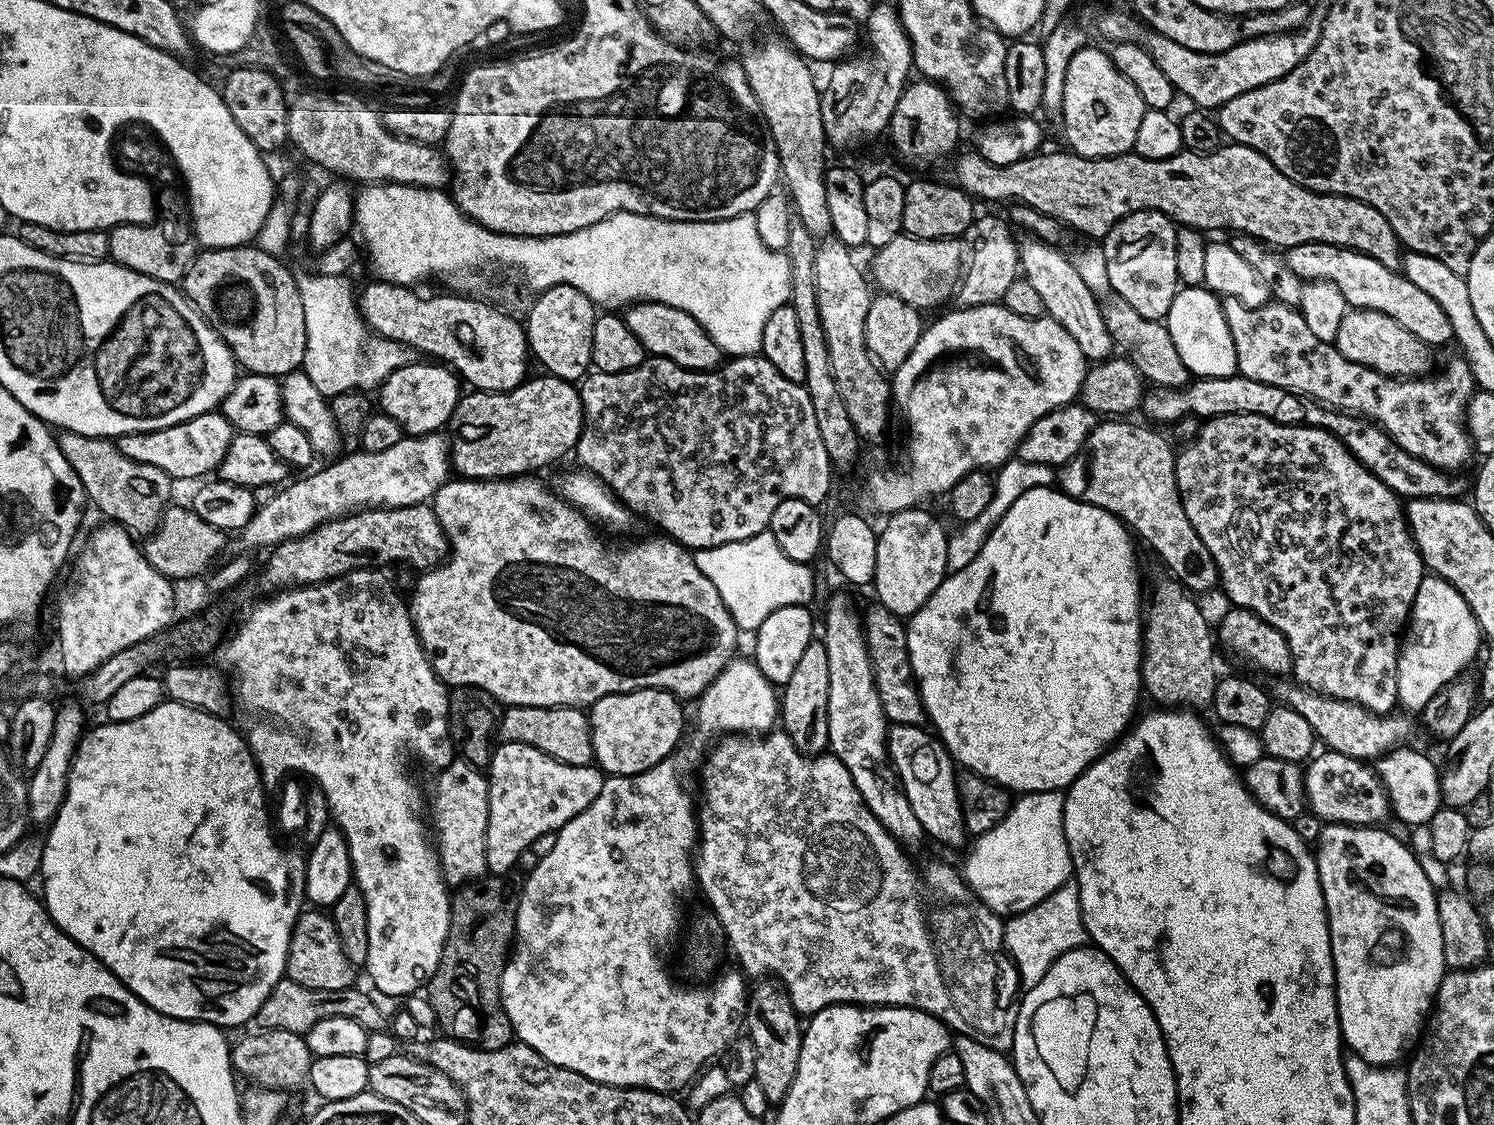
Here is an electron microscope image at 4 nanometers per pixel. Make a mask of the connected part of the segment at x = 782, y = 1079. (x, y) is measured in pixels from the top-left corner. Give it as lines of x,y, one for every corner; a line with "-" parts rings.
760,978
746,996
746,1036
754,1046
754,1070
758,1086
766,1093
769,1105
779,1106
794,1082
798,1054
802,1046
802,1020
790,1002
788,992
772,978

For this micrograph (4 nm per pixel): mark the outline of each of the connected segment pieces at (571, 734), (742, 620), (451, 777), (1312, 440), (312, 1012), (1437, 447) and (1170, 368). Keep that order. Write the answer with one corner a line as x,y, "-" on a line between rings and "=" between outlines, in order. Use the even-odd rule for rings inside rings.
546,706
505,707
504,713
498,716
498,732
500,740
505,744
521,744
534,746
534,750
542,750
550,758
570,766
586,766
594,760
592,745
592,727
588,725
589,713
580,706
563,708
547,708
=
770,531
759,532
754,534
754,538
746,538
742,542
697,548
694,555
698,570
714,582
726,610
730,610
741,633
755,634
758,626
766,622
767,616
774,614
774,610
782,610
782,606
808,606
813,603
812,595
816,592
813,569
802,562
794,562
794,558
786,558
786,554
782,554
782,546
778,546
=
460,758
453,759
445,768
439,769
438,776
440,781
436,784
436,797
432,800
432,820
430,816
434,847
436,855
440,857
444,883
449,886
463,886
481,879
488,872
486,862
488,777
479,767
=
1258,414
1213,416
1199,426
1200,433
1193,438
1192,445
1175,453
1176,489
1180,492
1186,518
1190,518
1190,526
1194,526
1198,538
1202,538
1202,546
1210,550
1210,558
1214,558
1219,587
1224,587
1225,594
1232,599
1231,603
1235,607
1258,614
1262,622
1274,626
1274,630
1284,636
1292,655
1291,675
1300,687
1330,698
1354,702
1377,714
1391,713
1398,704
1398,662
1402,633
1412,614
1418,586
1426,575
1424,560
1408,530
1406,508
1401,497
1389,490
1374,474
1370,474
1370,470
1366,470
1366,466
1362,466
1362,462
1358,462
1358,458
1354,458
1346,446
1342,446
1337,436
1321,428
1309,428
1304,424
1279,424
=
287,978
277,982
274,990
266,994
266,1002
258,1006
254,1024
260,1030
290,1030
306,1034
314,1022
322,1022
322,1018
354,1018
358,1026
367,1032
383,1032
389,1027
390,1020
384,1012
360,989
353,986
346,990
310,990
310,986
298,986
298,982
=
1223,298
1222,303
1226,325
1230,328
1234,342
1234,353
1237,354
1236,371
1239,375
1291,392
1299,392
1301,396
1335,408
1337,412
1350,412
1353,416
1373,420
1395,444
1406,450
1406,454
1425,460
1435,468
1460,470
1460,467
1474,456
1472,437
1469,436
1466,427
1466,413
1468,403
1472,400
1472,394
1477,391
1477,387
1470,374
1470,366
1463,356
1453,354
1441,368
1439,365
1435,371
1426,376
1411,378
1387,376
1370,366
1350,362
1337,350
1335,343
1327,344
1314,338
1313,331
1306,326
1306,318
1302,318
1302,314
1291,304
1269,302
1251,308
1242,306
1238,298
=
1108,294
1100,300
1100,313
1106,322
1106,330
1110,330
1113,345
1122,351
1123,359
1130,360
1132,365
1139,370
1149,385
1161,388
1182,388
1189,383
1190,373
1179,357
1178,349
1170,338
1164,320
1151,320
1142,318
1126,298
1115,294

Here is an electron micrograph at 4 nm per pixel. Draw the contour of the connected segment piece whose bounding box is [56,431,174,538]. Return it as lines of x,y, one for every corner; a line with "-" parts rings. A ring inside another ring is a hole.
61,431
56,436
56,445
62,450
66,462
70,462
74,474
78,474
91,507
93,504
104,518
127,528
137,537
146,538
155,530
160,515
173,499
172,477
158,470
158,466
146,466
146,462
134,462
126,458
115,442
103,436
83,436
77,432

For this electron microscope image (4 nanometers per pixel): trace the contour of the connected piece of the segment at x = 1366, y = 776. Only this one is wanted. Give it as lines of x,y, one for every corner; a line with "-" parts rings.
1331,750
1321,753
1321,756
1313,755
1303,769
1307,811
1314,813
1321,822
1329,824
1383,825
1383,820
1389,819
1390,805
1375,767

